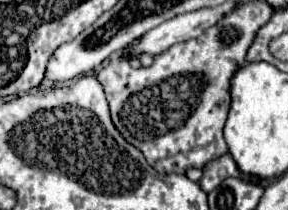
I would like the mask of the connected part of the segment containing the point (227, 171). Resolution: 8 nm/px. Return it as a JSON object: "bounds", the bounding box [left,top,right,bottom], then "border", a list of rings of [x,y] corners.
{"bounds":[199,153,241,193],"border":[[[225,153],[225,155],[213,159],[211,163],[207,163],[207,165],[203,167],[203,177],[201,177],[199,185],[203,187],[205,193],[209,193],[209,191],[215,189],[217,185],[221,185],[227,177],[239,177],[239,175],[241,175],[241,173],[239,173],[239,169],[237,169],[233,157],[231,157],[229,153]]]}

